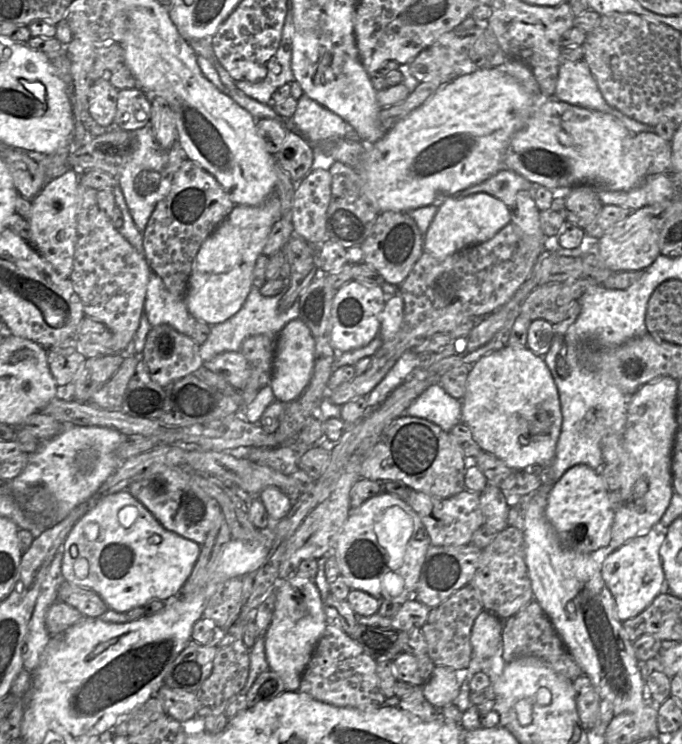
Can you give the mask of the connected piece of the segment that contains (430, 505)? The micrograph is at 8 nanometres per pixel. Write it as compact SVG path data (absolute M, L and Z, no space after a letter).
M468 489L449 498L412 490L404 501L416 511L428 532L430 543L435 546L467 545L473 533L484 524L479 494Z

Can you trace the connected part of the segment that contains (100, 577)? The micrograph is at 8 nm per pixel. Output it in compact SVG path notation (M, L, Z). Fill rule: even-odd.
M120 491L102 498L72 528L64 542L61 570L67 582L95 591L109 609L127 613L133 608L144 607L152 600L165 601L177 594L191 575L200 550L201 546L196 542L163 527L128 491ZM80 558L87 559L89 564L84 578L76 576L74 571L74 564Z

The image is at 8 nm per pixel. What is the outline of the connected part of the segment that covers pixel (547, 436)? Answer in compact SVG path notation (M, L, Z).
M509 344L505 345L501 349L495 350L483 356L476 363L471 365L471 371L466 382L465 395L461 399L461 402L461 420L468 425L474 440L480 446L482 451L486 451L495 455L503 462L505 462L508 467L514 470L524 470L526 467L532 464L538 464L542 467L547 467L547 469L550 468L550 465L555 456L556 445L561 432L562 412L557 386L542 356L539 356L534 353L527 346L512 346Z

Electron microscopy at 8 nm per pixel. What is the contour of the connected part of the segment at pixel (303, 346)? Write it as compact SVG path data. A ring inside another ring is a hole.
M300 318L290 321L276 338L272 377L268 385L273 390L275 399L284 404L298 399L310 383L314 363L315 341L310 329Z

